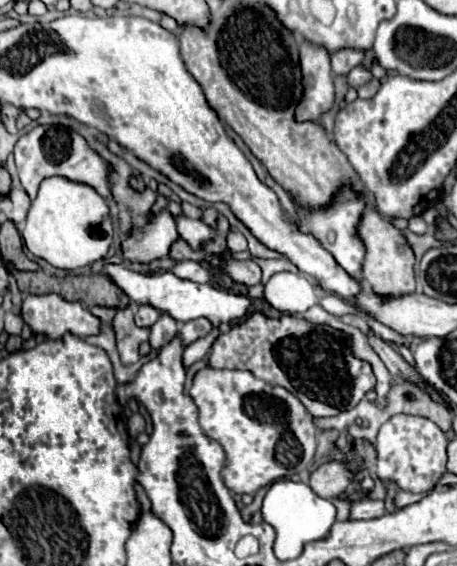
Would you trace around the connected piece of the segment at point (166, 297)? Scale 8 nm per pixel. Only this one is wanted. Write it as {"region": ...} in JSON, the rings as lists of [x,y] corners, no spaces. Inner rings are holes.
{"region":[[[122,263],[120,265],[104,265],[104,273],[108,277],[114,277],[114,283],[136,303],[148,303],[160,311],[170,313],[176,321],[186,323],[190,319],[198,319],[198,317],[206,317],[212,321],[214,327],[218,327],[218,323],[230,323],[230,319],[240,319],[248,313],[250,307],[250,299],[244,295],[234,295],[234,293],[226,293],[220,289],[214,289],[212,285],[200,285],[194,281],[186,281],[180,279],[176,275],[162,273],[162,275],[154,275],[148,277],[144,273],[132,273],[128,271]]]}

